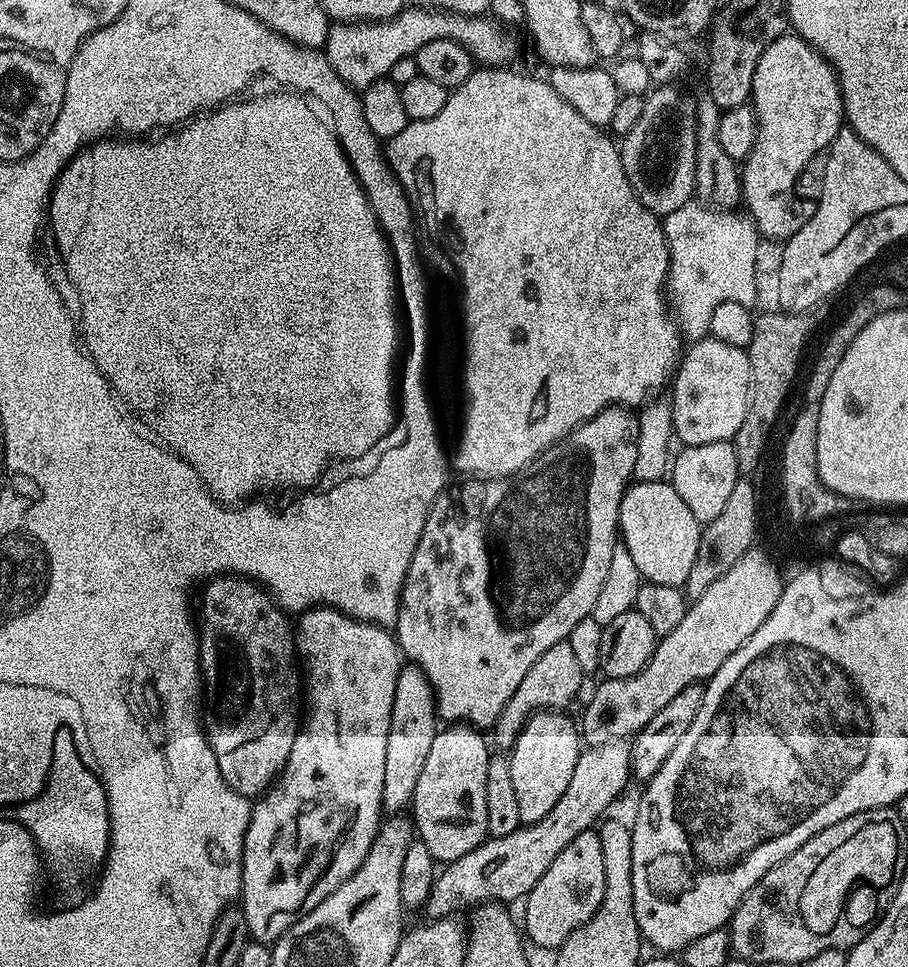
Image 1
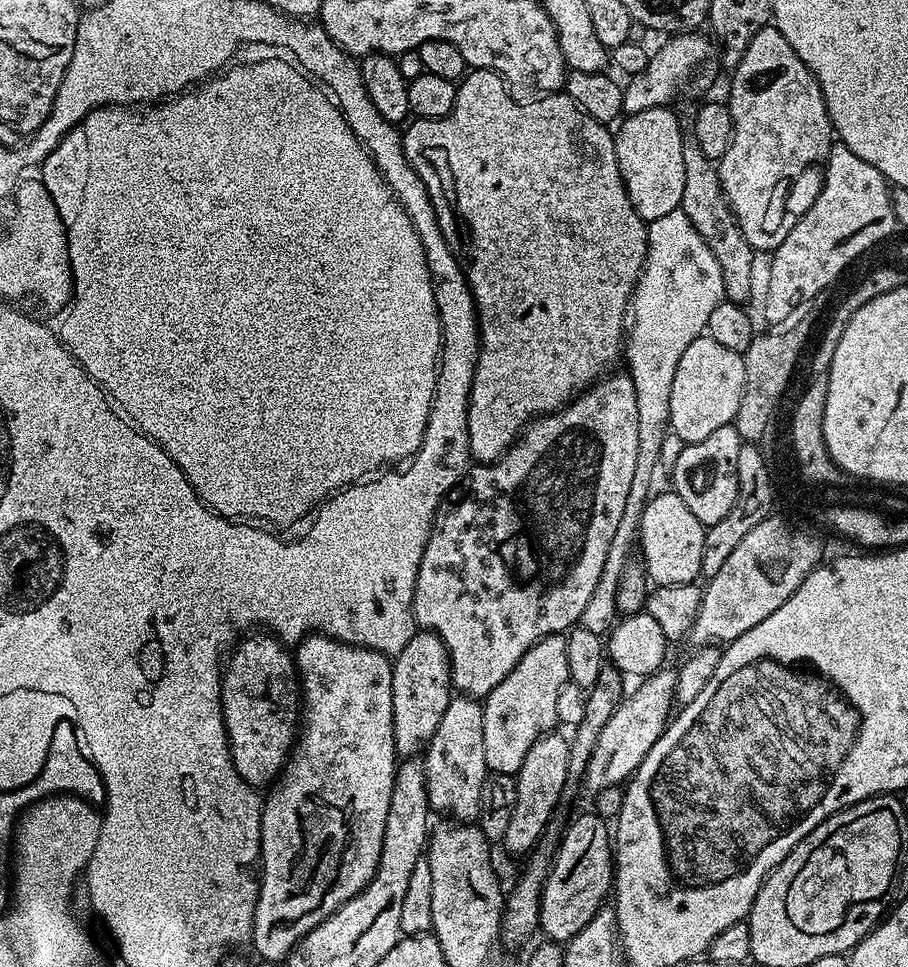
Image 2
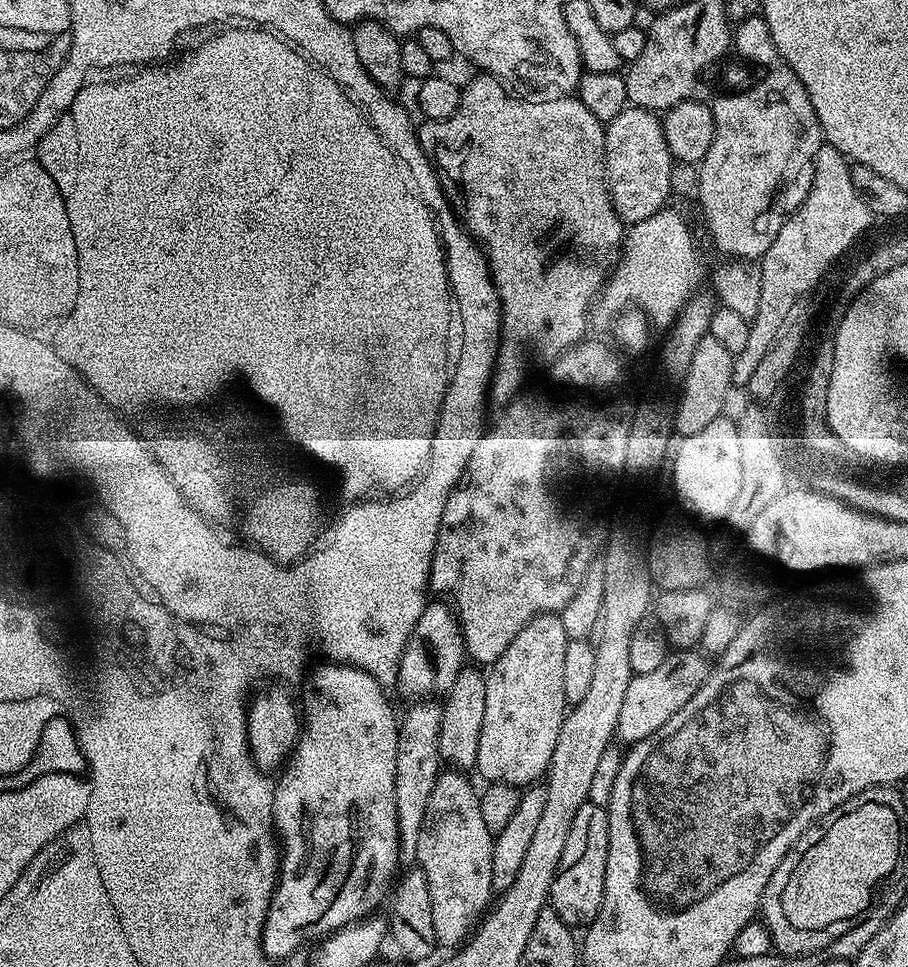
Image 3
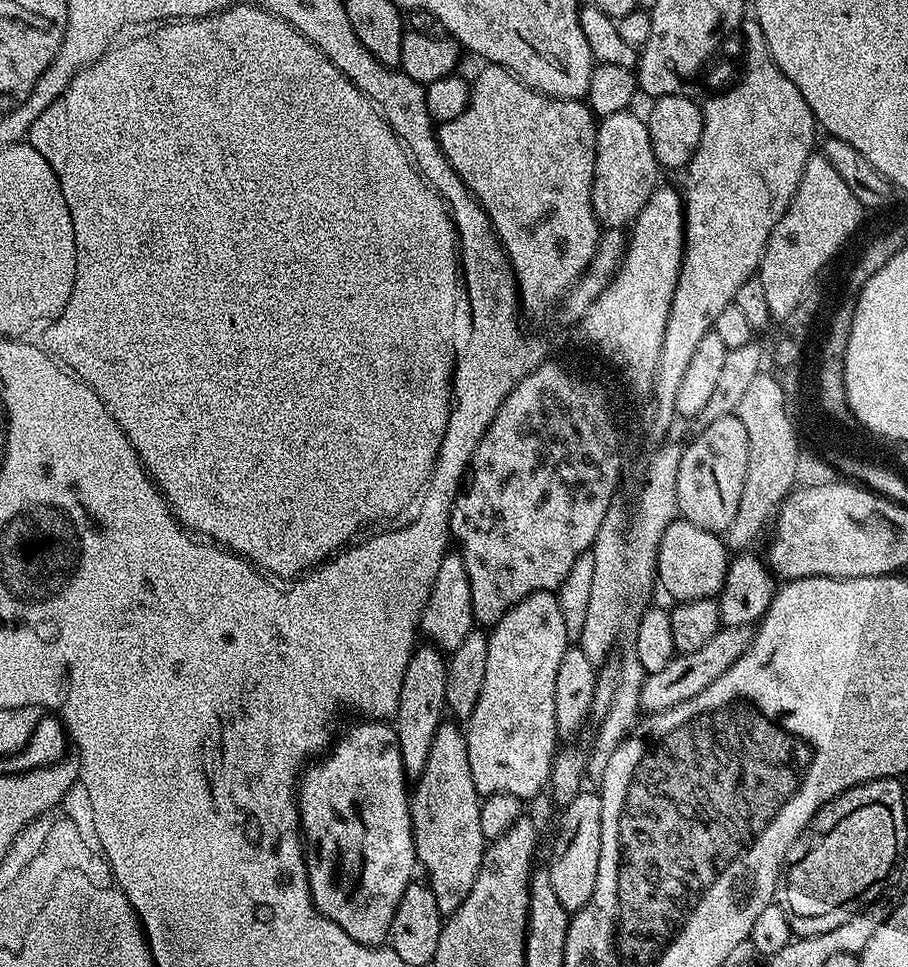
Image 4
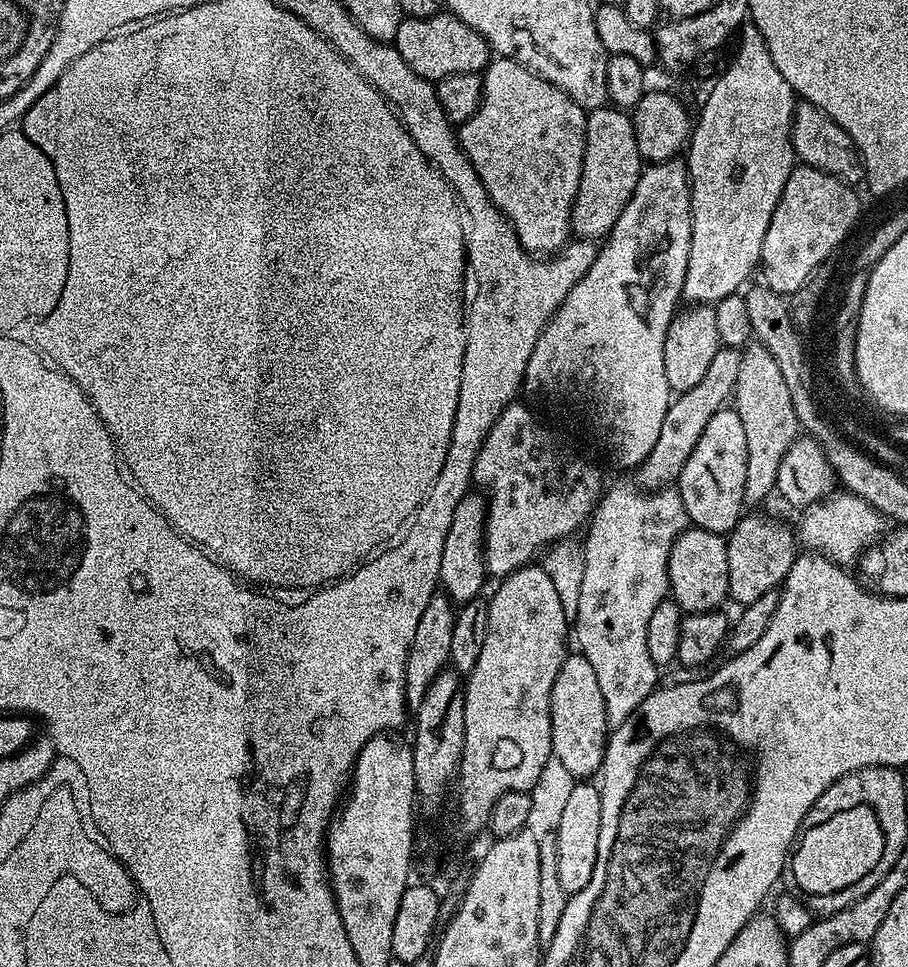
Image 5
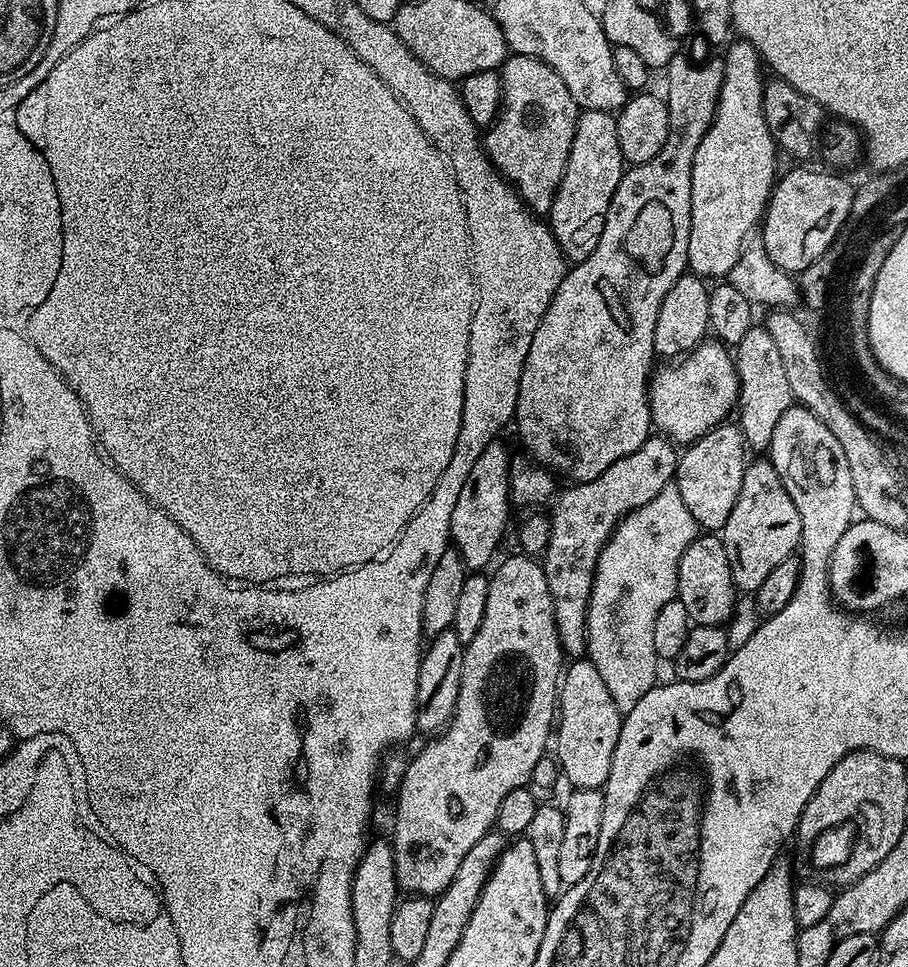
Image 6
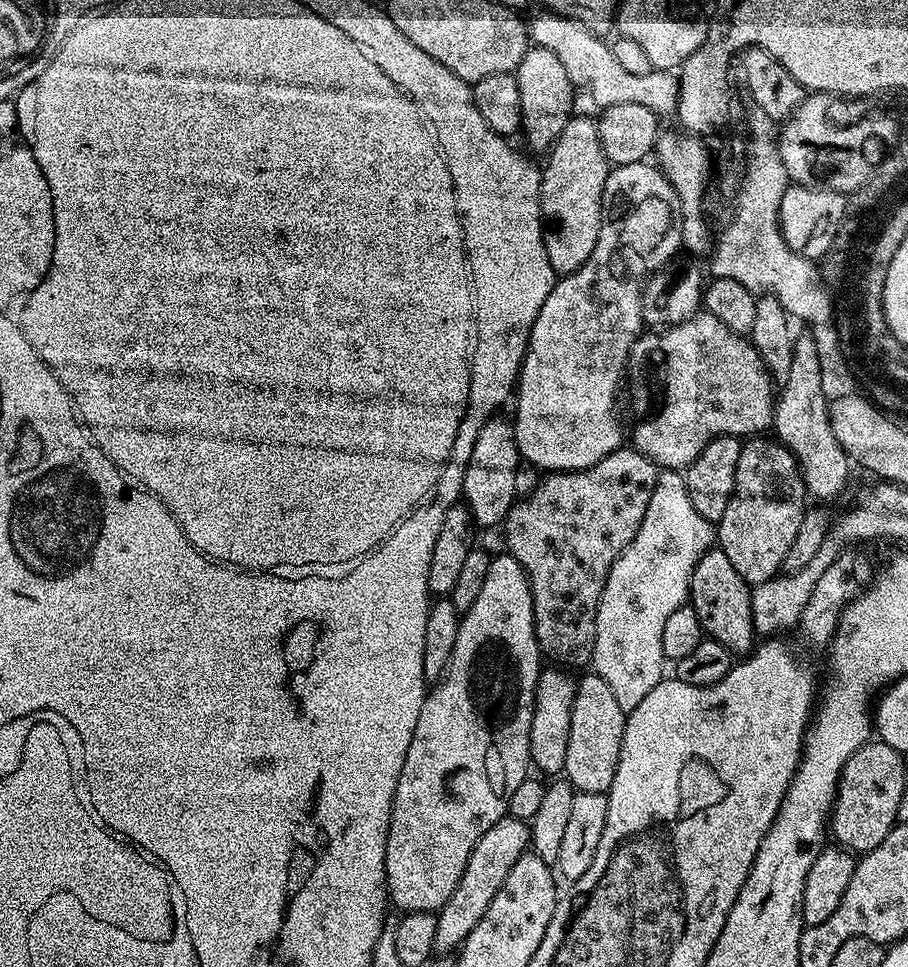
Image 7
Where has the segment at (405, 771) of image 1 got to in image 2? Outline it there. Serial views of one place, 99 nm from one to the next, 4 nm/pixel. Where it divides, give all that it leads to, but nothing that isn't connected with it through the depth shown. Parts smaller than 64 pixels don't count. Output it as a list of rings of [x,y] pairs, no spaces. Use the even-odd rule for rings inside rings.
[[[418,630],[392,660],[394,746],[397,757],[415,757],[427,745],[434,730],[438,730],[438,722],[442,722],[442,714],[446,714],[446,706],[453,695],[452,667],[442,638],[435,632]]]

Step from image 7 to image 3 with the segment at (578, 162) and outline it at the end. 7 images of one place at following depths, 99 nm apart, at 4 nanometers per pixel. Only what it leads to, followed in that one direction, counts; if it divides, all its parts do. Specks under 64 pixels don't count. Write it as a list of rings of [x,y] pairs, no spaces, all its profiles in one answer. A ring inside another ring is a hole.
[[[629,106],[606,125],[604,169],[608,175],[608,192],[612,196],[612,209],[625,225],[642,222],[666,207],[672,192],[672,166],[674,159],[657,113]]]

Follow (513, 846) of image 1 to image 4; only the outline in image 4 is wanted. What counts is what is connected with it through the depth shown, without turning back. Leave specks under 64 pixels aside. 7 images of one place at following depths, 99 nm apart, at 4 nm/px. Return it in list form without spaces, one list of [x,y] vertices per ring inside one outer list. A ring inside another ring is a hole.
[[[750,624],[721,627],[720,631],[714,634],[714,638],[706,642],[706,646],[701,646],[698,650],[679,653],[673,656],[671,662],[663,670],[647,673],[640,691],[641,709],[648,714],[665,712],[678,706],[678,702],[686,702],[702,694],[702,690],[706,690],[710,682],[722,678],[722,674],[726,674],[726,670],[730,670],[730,666],[734,666],[734,662],[738,662],[742,654],[746,654],[746,650],[752,645],[753,635],[754,628]]]

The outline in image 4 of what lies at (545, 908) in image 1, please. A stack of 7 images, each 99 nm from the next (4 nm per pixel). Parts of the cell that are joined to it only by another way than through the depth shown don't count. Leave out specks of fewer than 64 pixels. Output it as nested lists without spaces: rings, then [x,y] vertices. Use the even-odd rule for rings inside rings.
[[[581,790],[567,805],[563,807],[564,814],[560,818],[560,833],[556,836],[556,845],[552,848],[552,861],[546,864],[550,874],[550,886],[554,886],[554,895],[558,902],[570,914],[577,912],[590,902],[594,894],[594,882],[598,882],[598,854],[602,854],[602,802],[599,791]]]

